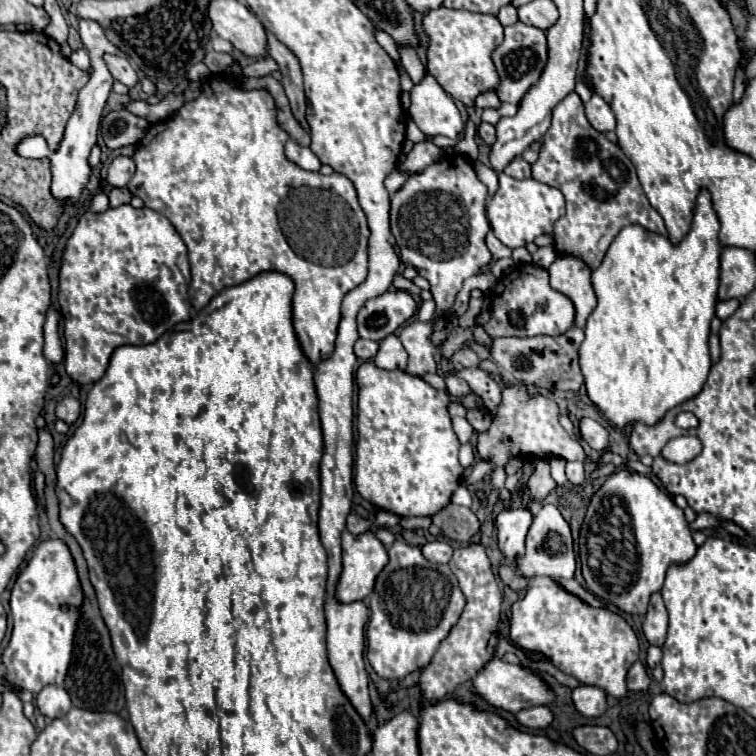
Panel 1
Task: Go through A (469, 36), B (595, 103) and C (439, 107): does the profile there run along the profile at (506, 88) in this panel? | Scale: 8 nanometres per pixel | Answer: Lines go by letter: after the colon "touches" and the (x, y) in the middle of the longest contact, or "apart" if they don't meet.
A: touches (494, 62)
B: apart
C: apart

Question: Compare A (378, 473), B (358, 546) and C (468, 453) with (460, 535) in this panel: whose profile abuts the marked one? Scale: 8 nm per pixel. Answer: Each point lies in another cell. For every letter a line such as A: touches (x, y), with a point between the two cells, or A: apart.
A: touches (440, 510)
B: apart
C: apart

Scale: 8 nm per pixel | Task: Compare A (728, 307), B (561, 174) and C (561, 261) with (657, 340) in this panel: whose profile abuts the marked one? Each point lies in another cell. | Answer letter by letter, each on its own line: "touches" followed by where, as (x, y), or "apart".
A: touches (715, 308)
B: touches (618, 233)
C: touches (595, 297)

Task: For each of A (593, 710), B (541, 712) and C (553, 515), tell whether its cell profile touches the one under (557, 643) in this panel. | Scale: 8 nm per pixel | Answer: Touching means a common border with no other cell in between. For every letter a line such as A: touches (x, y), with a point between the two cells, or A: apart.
A: touches (596, 685)
B: apart
C: touches (541, 575)

